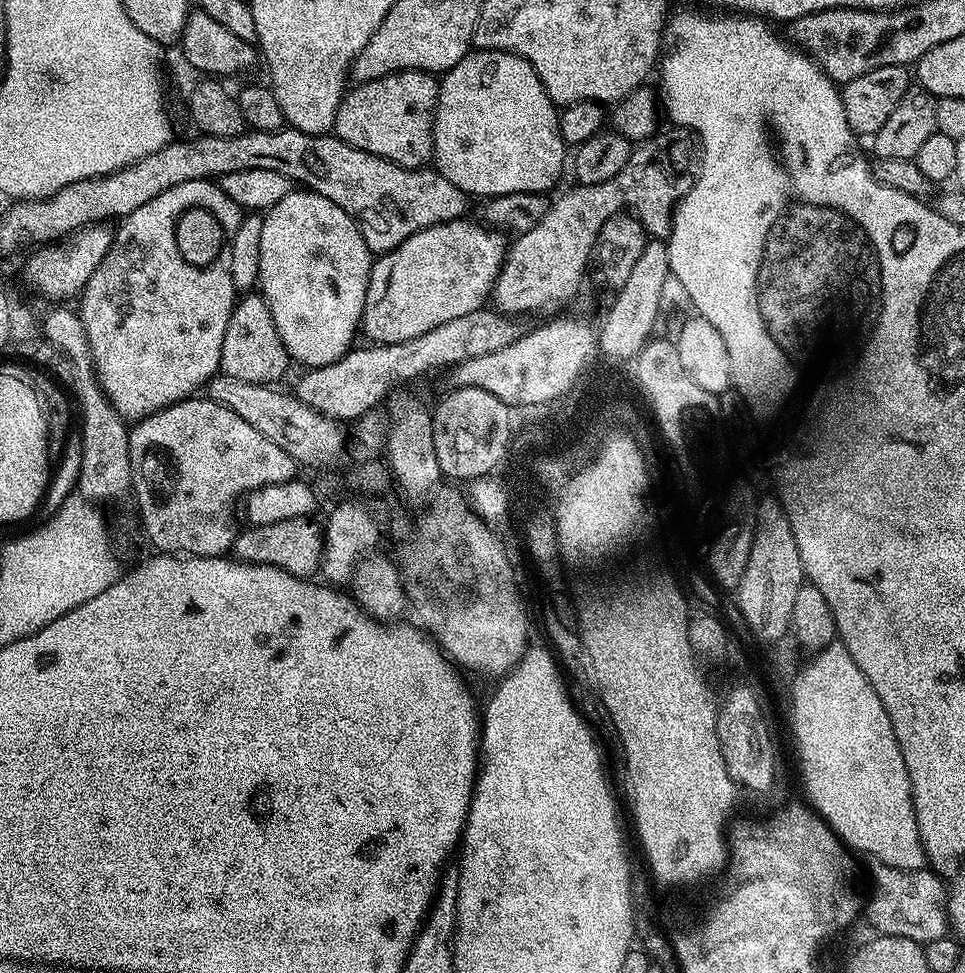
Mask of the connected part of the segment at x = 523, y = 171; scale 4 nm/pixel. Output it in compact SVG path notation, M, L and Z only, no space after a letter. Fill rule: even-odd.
M472 50L467 56L462 58L450 71L443 73L442 79L438 84L440 93L436 99L436 117L432 120L432 154L434 157L435 171L446 178L446 182L454 182L458 190L468 193L469 197L491 198L494 196L505 196L515 192L538 192L541 194L551 193L551 188L560 180L564 168L566 172L566 156L564 160L564 151L566 145L560 137L560 118L557 105L552 103L548 97L548 92L542 86L538 74L522 57L514 52L501 52L499 50Z

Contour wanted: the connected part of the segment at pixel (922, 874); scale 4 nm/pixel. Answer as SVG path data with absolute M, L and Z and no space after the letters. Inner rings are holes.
M877 861L872 867L872 894L865 903L864 916L879 935L910 938L919 944L947 935L947 885L931 869L899 871Z

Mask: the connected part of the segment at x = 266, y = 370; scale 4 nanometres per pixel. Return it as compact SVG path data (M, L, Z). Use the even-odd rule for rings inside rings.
M259 294L245 296L248 296L245 300L244 297L237 299L230 314L230 322L226 322L220 372L230 378L239 378L241 382L272 386L277 383L275 380L287 374L290 357L278 334L278 326L274 326L274 314L270 314L270 306L266 306L264 297Z

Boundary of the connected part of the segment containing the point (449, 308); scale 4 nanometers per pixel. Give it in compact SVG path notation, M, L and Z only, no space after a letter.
M461 218L421 228L418 234L406 238L406 242L399 244L393 252L383 253L373 263L362 321L363 335L368 335L373 345L398 344L418 338L442 326L444 322L462 318L462 314L479 313L479 308L489 303L492 288L504 265L509 241L504 240L503 231L493 230L480 222L475 223L471 224L468 218Z

